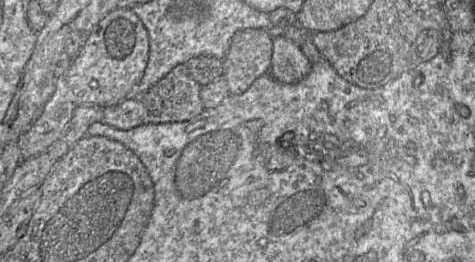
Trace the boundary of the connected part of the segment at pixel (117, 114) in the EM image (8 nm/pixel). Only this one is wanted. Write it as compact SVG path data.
M128 97L114 106L103 108L101 122L120 130L129 130L144 123L139 98Z

